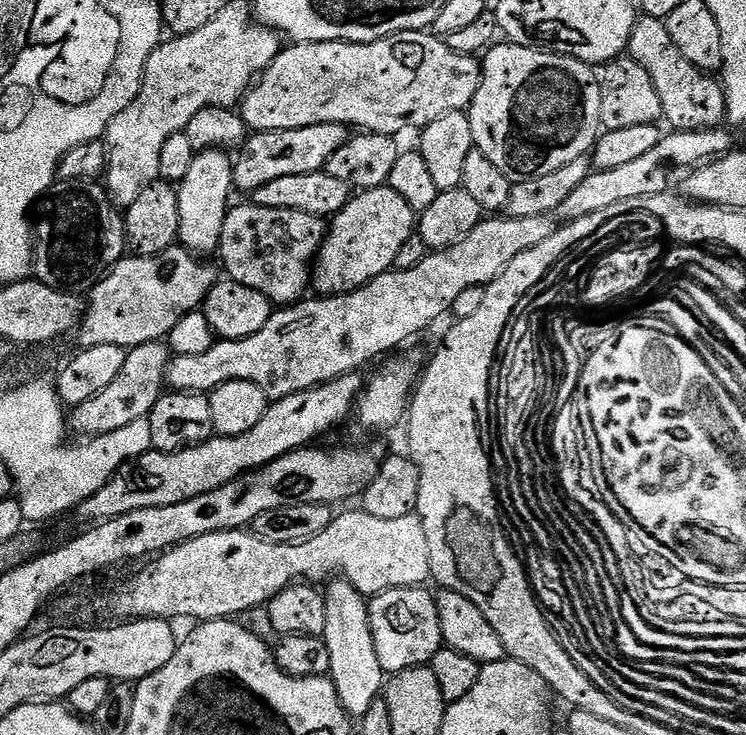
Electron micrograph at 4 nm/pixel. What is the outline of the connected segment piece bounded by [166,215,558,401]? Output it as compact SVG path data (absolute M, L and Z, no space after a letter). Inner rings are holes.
M505 215L503 218L485 218L465 240L458 242L458 246L433 251L410 270L386 271L369 284L364 284L355 292L345 292L343 296L326 296L316 300L308 298L289 304L273 311L270 322L266 322L266 326L262 326L262 330L250 338L217 339L213 348L206 350L206 354L176 356L168 365L167 387L178 392L211 394L215 388L231 380L249 380L268 395L269 401L273 401L317 388L320 384L328 384L339 376L359 373L360 367L370 363L375 356L387 357L392 354L387 352L394 351L411 336L426 331L439 316L447 317L454 306L454 298L458 298L462 290L470 286L484 288L498 278L498 274L502 274L502 270L506 270L506 266L510 266L518 254L530 250L530 246L538 246L538 242L546 242L546 238L550 238L557 227L557 221L552 216L514 218Z

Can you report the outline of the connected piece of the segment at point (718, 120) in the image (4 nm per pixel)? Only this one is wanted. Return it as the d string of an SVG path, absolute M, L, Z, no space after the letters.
M644 14L637 19L634 34L628 43L627 55L634 62L638 62L638 66L642 66L646 74L650 74L650 82L654 82L654 90L658 90L658 98L662 98L663 119L669 120L673 129L682 132L697 132L703 128L718 128L725 123L728 102L724 97L723 83L715 75L696 68L684 57L682 50L674 46L668 33L667 23L661 17Z

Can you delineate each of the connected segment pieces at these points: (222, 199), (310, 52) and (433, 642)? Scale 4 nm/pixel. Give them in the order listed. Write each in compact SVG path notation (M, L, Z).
M211 148L198 152L186 178L178 186L178 230L179 243L193 254L215 253L220 246L222 222L226 222L226 214L230 207L232 192L234 193L234 160L227 151Z
M427 31L403 32L365 44L339 40L317 44L293 43L288 47L281 50L265 72L260 73L239 105L238 111L252 132L343 124L352 130L399 137L400 132L407 128L423 130L430 126L430 122L438 122L438 118L447 112L465 111L474 102L474 94L478 94L481 61L474 56L454 54L441 37Z
M427 587L395 588L380 592L368 600L368 613L370 614L370 630L374 634L374 650L378 650L378 662L382 662L385 674L395 674L411 668L422 668L431 665L434 654L444 644L442 626L438 622L438 606L435 595Z

